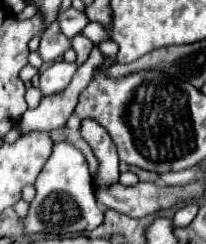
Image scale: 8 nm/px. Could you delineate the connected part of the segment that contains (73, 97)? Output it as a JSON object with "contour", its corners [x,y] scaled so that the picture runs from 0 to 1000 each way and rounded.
{"contour":[[[476,193],[447,201],[437,234],[417,242],[417,258],[369,291],[359,324],[340,332],[340,348],[311,365],[301,389],[262,389],[262,398],[204,398],[194,430],[175,447],[136,447],[87,520],[107,545],[136,537],[252,537],[282,529],[301,512],[320,512],[340,463],[359,455],[369,422],[379,422],[379,381],[437,340],[456,291],[505,258],[505,225],[476,209]]]}

